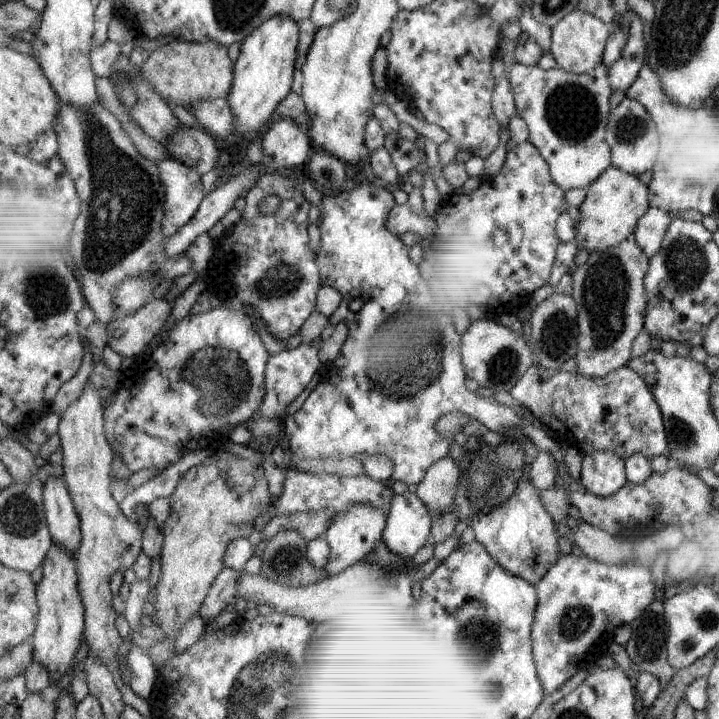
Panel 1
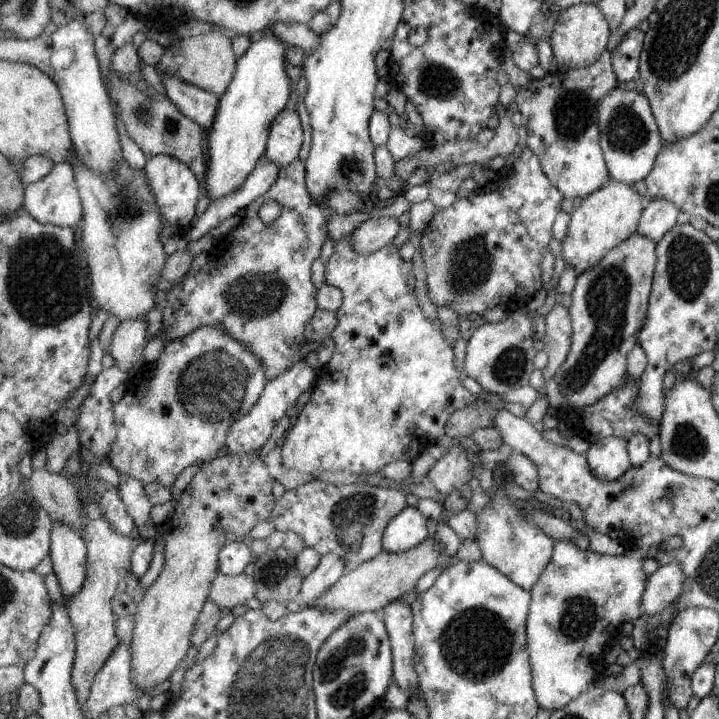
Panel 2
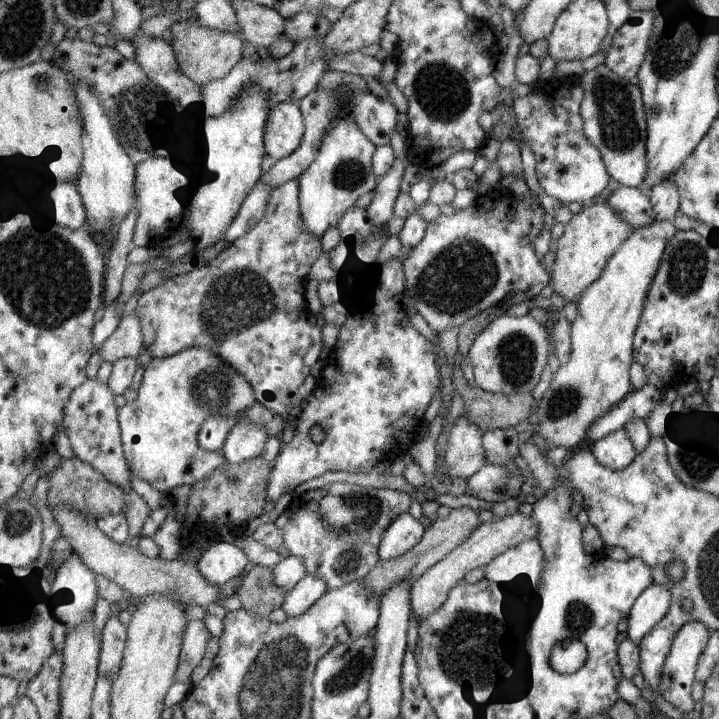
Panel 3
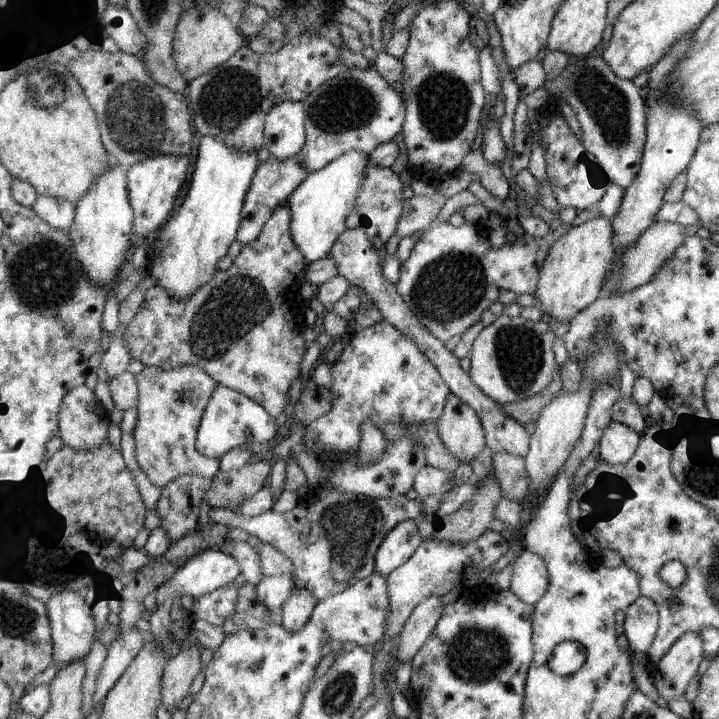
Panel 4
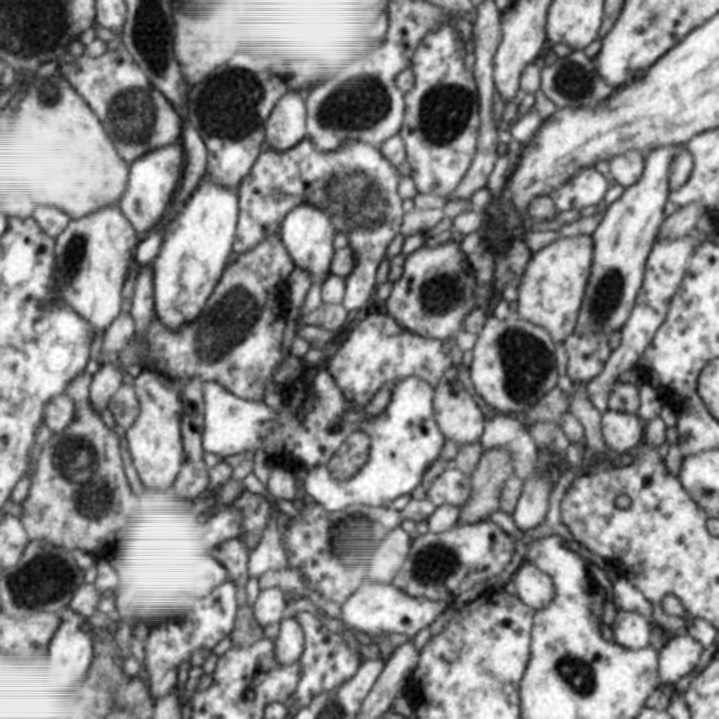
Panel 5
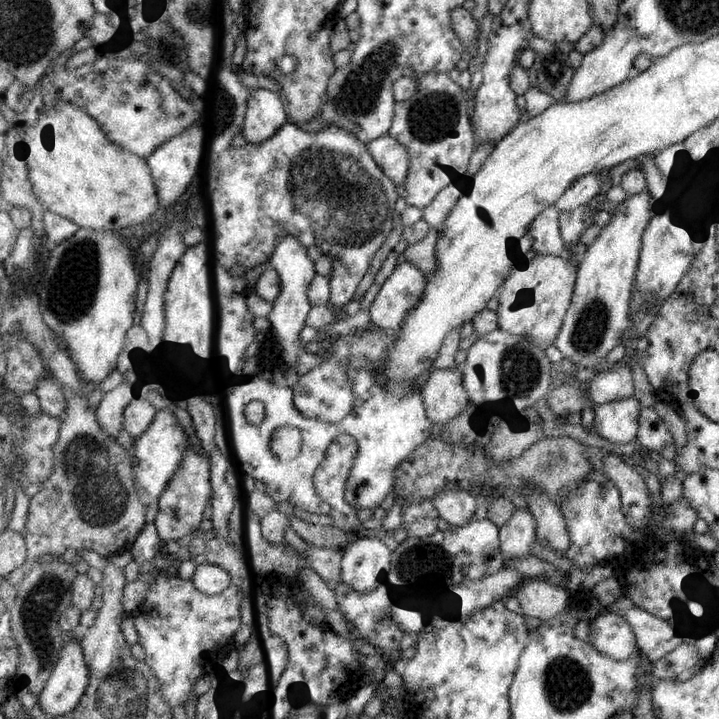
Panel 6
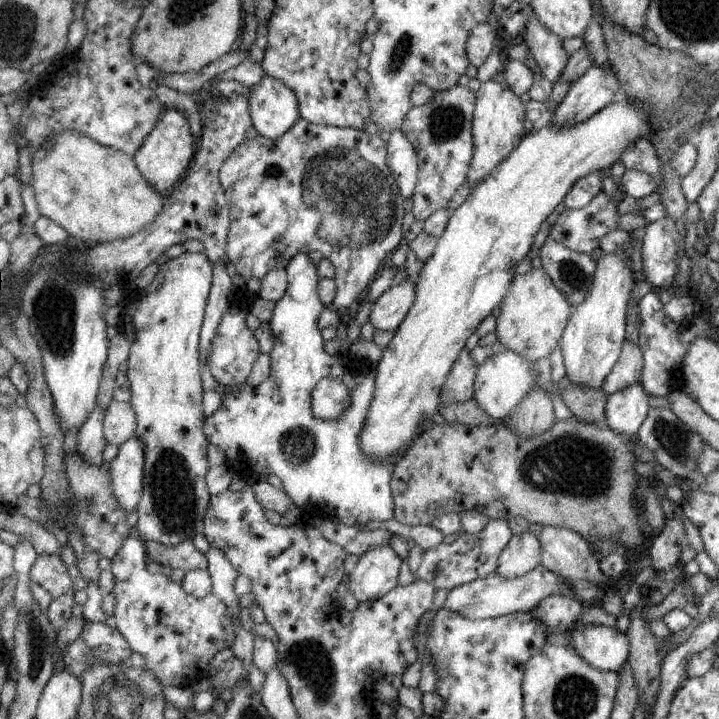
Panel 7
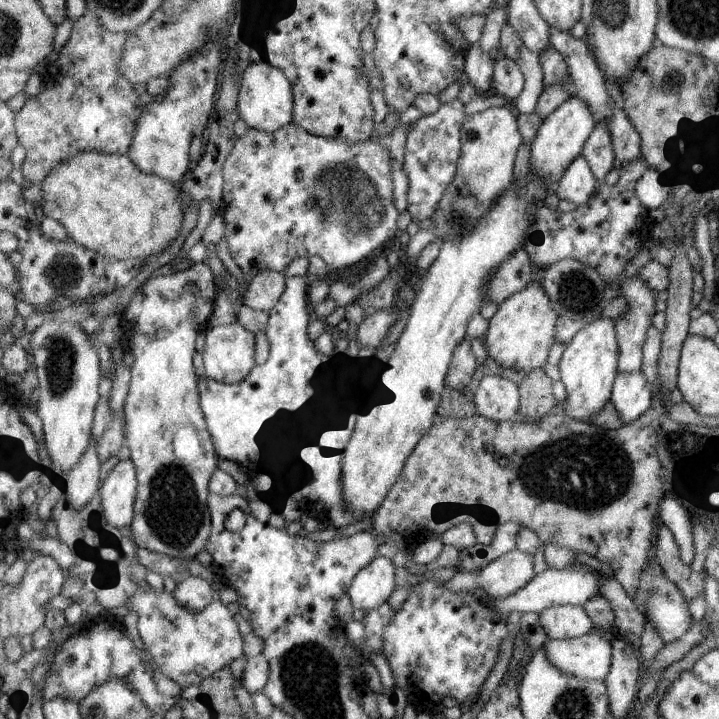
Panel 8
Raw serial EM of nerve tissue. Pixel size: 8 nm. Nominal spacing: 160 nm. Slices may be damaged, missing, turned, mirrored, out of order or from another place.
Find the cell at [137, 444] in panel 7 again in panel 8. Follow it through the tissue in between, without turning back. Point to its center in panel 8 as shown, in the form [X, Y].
[120, 491]

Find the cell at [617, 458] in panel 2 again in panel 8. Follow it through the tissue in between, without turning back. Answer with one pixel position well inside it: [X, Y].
[632, 393]

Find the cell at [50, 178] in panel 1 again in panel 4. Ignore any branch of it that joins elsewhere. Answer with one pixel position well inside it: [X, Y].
[60, 214]

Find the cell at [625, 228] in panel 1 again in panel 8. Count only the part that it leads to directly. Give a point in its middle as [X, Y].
[520, 336]

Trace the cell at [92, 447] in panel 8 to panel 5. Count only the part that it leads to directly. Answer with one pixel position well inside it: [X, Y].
[105, 383]

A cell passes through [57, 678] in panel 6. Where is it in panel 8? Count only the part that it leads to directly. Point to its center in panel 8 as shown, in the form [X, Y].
[64, 718]

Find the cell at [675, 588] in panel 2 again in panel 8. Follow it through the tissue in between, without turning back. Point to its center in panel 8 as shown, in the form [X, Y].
[591, 656]

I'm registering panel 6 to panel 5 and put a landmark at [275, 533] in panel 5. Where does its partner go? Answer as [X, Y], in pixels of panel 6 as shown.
[259, 534]

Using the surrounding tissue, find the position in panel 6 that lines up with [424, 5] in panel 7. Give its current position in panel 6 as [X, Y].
[410, 6]

